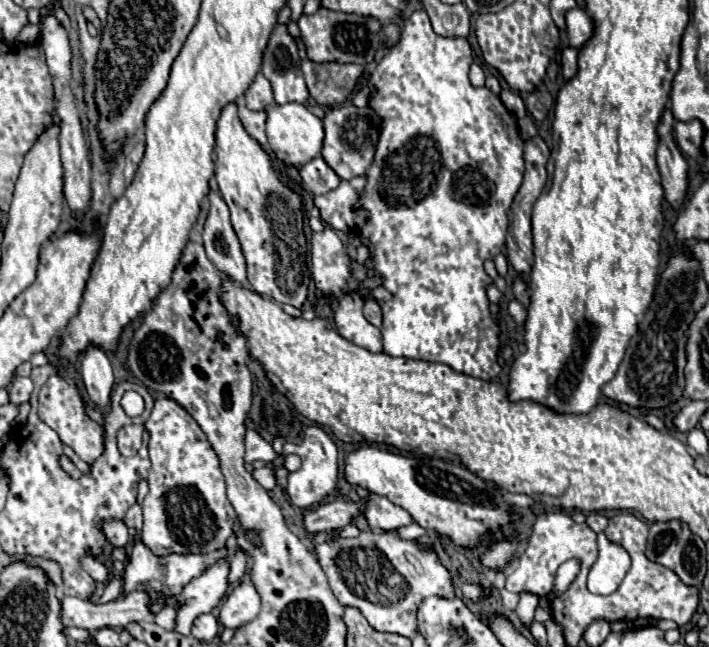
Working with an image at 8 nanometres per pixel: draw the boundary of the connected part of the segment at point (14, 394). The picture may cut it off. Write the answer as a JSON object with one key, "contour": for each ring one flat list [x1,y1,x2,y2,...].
{"contour":[[14,378,12,384,10,384,10,388,8,388,10,402,16,404,16,406,28,402,30,392,32,392,32,380,30,378]]}

